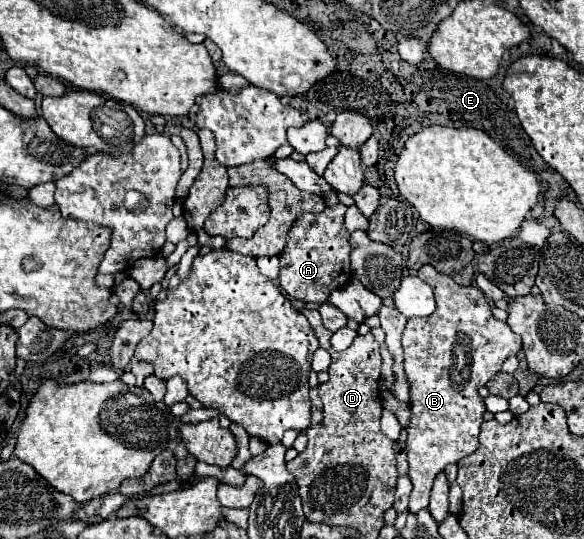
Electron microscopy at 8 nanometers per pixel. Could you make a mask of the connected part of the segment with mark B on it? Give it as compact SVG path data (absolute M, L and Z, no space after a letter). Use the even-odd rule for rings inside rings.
M422 266L418 278L424 280L436 296L436 310L428 318L408 320L402 346L404 346L404 372L410 382L410 426L408 426L408 476L414 484L410 494L410 512L420 512L428 506L428 496L432 482L446 464L460 462L464 456L472 454L478 448L478 434L482 424L482 414L486 412L484 400L478 396L478 386L486 384L496 372L500 372L504 360L516 354L522 348L520 336L516 336L506 322L500 322L492 316L492 308L486 302L484 294L476 286L460 286L450 276L436 272L432 266Z

